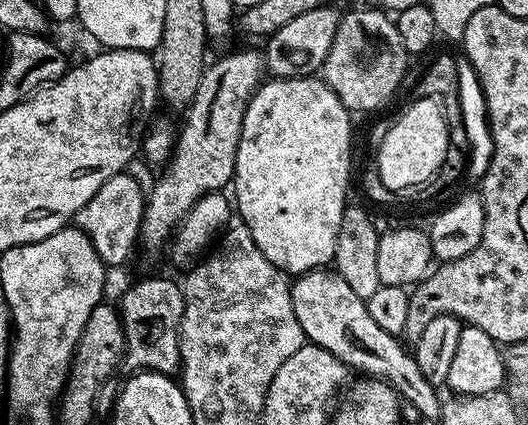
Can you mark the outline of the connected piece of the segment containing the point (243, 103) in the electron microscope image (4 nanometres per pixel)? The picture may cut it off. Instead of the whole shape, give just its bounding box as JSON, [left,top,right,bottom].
[139,48,266,246]

